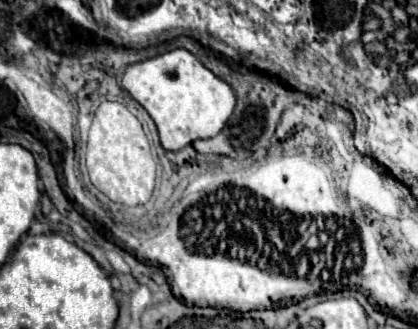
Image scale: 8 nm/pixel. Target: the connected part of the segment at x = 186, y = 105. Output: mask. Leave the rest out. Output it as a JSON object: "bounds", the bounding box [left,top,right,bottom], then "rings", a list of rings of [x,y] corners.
{"bounds":[122,49,236,151],"rings":[[[174,49],[130,65],[122,77],[122,87],[154,119],[166,151],[180,151],[196,139],[218,135],[236,107],[234,89],[186,49]]]}

